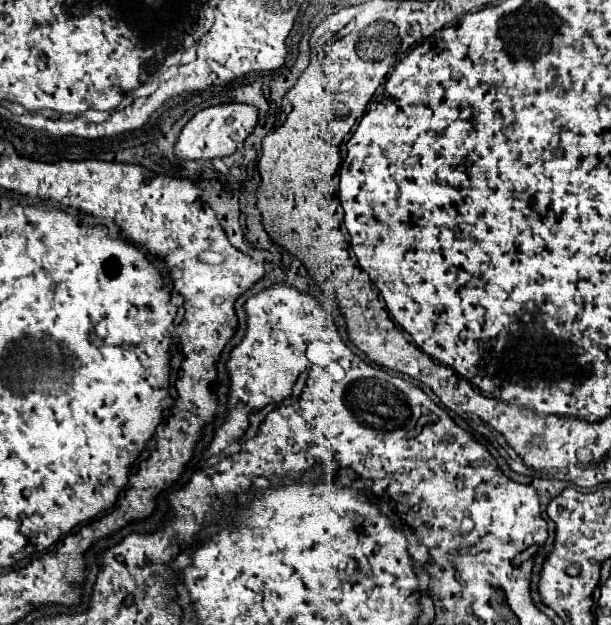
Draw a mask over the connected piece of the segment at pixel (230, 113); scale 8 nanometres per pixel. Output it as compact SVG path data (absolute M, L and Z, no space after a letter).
M223 103L199 111L185 127L175 145L175 153L181 159L215 159L231 155L251 135L259 121L259 109L247 103Z

